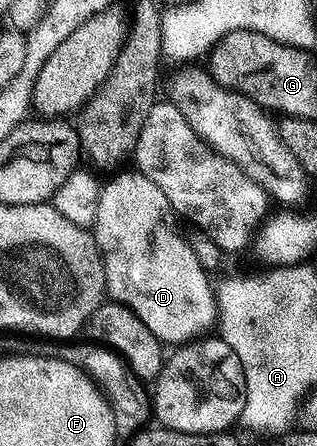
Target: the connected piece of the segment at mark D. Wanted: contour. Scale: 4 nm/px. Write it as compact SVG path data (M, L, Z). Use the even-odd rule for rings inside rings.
M129 168L129 170L121 169L119 172L113 173L109 182L105 181L100 188L100 195L98 196L98 212L94 216L94 224L90 227L94 240L96 241L96 247L100 250L100 260L104 264L104 285L107 293L110 295L113 303L120 303L126 308L132 310L133 314L137 316L138 320L146 324L150 332L154 334L157 340L161 344L183 344L199 339L201 336L207 335L208 330L213 329L214 323L218 318L218 298L214 293L214 286L208 283L208 274L204 271L204 266L200 263L200 258L196 255L196 250L179 234L176 230L171 230L170 227L164 223L163 210L169 209L166 196L162 196L162 188L158 188L158 184L154 184L154 180L150 180L145 174L140 173L135 168Z

